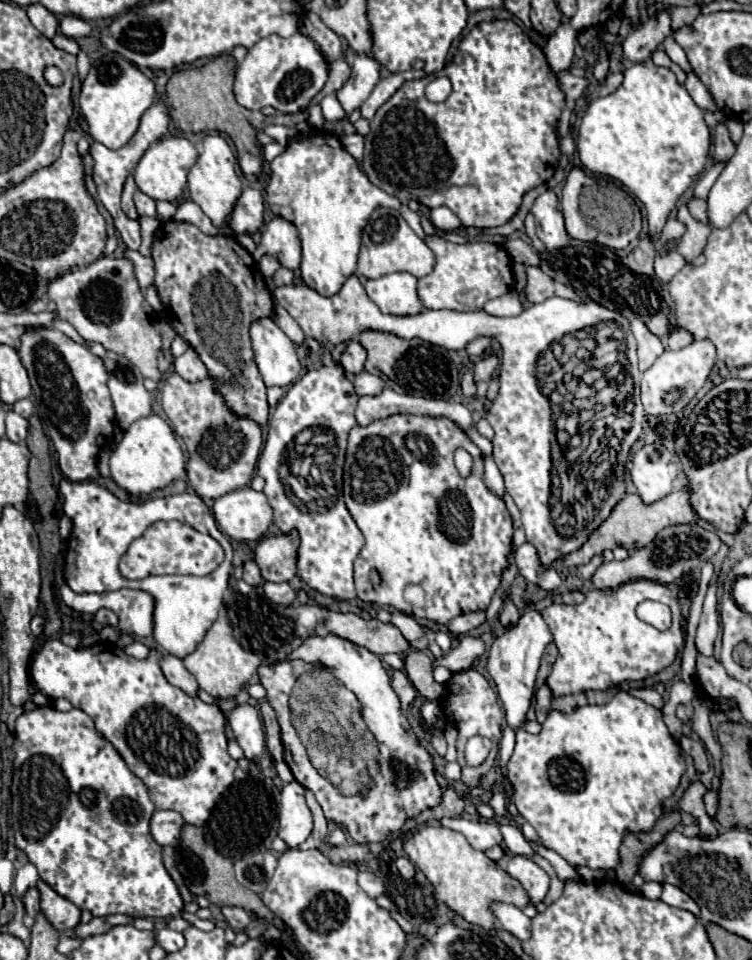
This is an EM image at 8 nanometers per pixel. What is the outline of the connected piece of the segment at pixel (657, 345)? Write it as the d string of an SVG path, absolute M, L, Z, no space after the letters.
M639 319L631 321L631 331L633 331L635 341L637 341L639 371L645 373L645 369L649 369L653 365L653 361L665 351L665 347L659 341L659 337L655 337L643 323L639 323Z

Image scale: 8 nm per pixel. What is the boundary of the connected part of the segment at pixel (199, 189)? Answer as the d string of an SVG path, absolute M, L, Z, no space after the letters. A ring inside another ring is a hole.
M207 135L199 143L199 157L197 157L195 165L189 169L189 175L187 175L189 197L219 227L219 233L223 233L223 235L233 235L233 231L227 229L225 219L231 213L237 197L241 195L241 181L237 177L235 167L237 167L237 157L233 155L227 141L223 137L219 137L219 135Z

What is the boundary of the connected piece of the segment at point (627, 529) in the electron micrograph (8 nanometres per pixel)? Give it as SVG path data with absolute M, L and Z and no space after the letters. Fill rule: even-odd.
M683 489L683 491L675 491L675 493L669 493L667 497L651 503L651 505L645 505L641 503L639 495L625 495L611 511L611 515L589 535L589 539L583 543L581 549L573 551L573 553L567 553L563 557L563 563L565 567L577 567L577 565L583 565L583 563L589 563L595 555L603 553L605 549L613 549L617 545L625 547L627 551L633 551L633 549L639 549L639 547L645 547L649 545L655 535L669 527L669 525L677 525L677 523L693 523L695 519L695 513L689 505L689 491Z

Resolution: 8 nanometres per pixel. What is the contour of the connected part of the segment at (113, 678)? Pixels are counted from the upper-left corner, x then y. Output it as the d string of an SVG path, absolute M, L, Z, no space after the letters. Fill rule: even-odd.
M48 639L31 665L31 677L45 697L63 697L95 721L97 731L113 743L127 767L147 785L157 809L177 811L187 823L203 825L219 795L235 781L233 771L237 761L227 753L227 719L217 703L203 703L201 699L189 697L185 691L173 687L165 679L159 659L161 653L157 649L151 649L149 659L139 661L115 645L99 643L93 647L71 649L65 647L60 639Z

